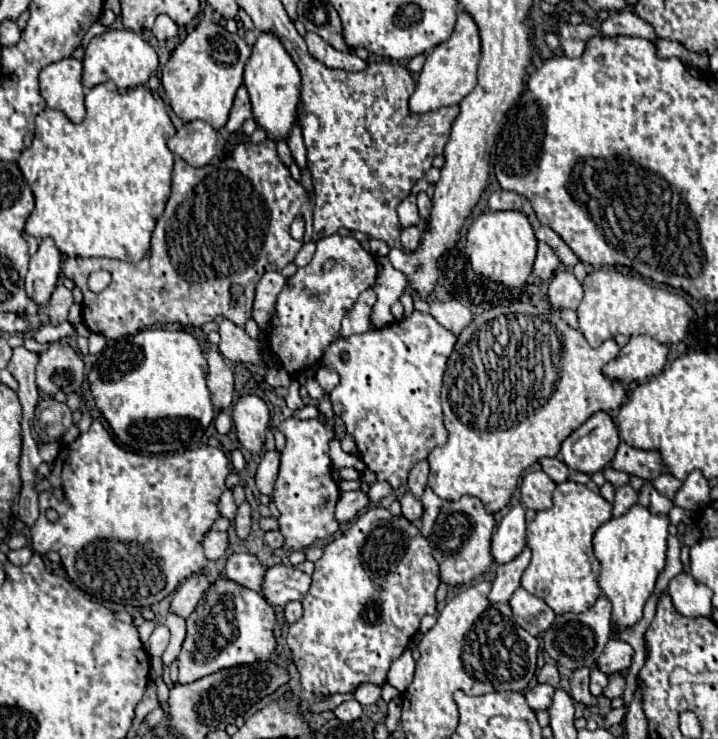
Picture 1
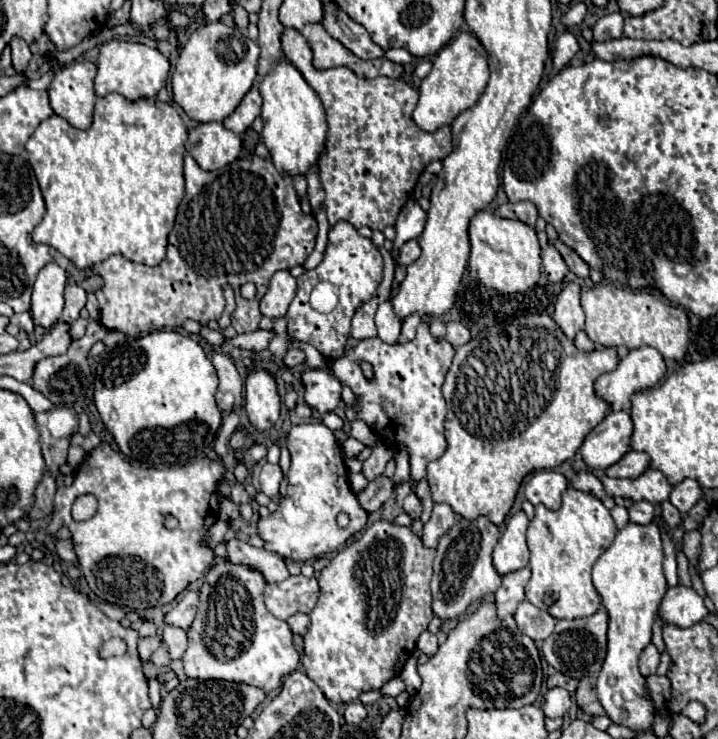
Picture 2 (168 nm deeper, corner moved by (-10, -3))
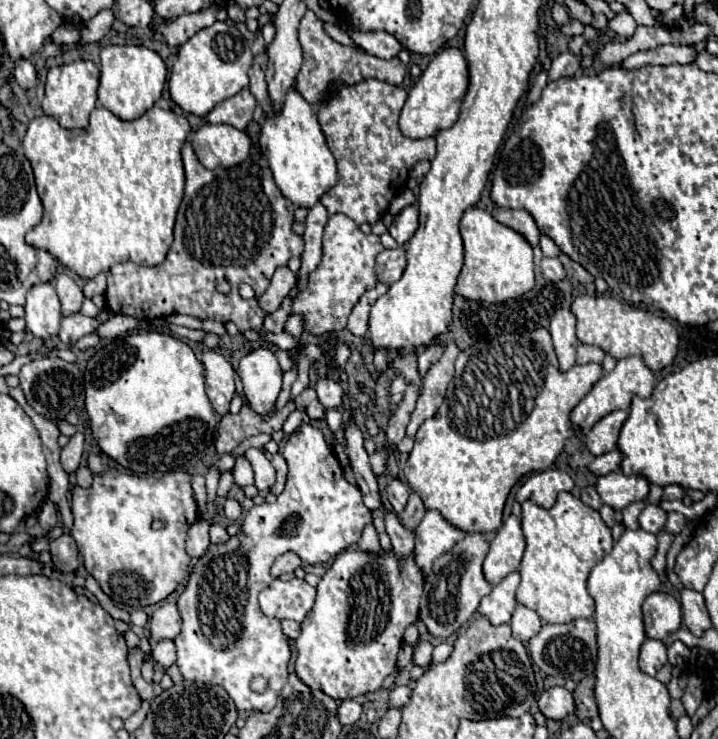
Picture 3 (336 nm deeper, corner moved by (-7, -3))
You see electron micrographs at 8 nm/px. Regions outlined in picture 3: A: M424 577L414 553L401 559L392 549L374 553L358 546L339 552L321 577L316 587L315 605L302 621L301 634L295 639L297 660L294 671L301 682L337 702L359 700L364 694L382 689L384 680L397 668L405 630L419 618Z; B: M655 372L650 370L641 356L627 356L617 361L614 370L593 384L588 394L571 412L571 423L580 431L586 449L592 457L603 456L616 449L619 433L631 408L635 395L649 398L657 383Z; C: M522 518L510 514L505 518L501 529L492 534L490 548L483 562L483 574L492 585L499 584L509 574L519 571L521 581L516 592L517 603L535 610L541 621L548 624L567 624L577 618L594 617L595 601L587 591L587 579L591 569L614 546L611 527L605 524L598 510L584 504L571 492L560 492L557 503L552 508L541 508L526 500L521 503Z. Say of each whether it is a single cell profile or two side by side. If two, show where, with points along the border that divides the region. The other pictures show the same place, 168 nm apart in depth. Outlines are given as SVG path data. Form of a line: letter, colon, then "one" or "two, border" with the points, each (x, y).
A: one
B: two, border (628, 411), (626, 409), (614, 409), (606, 413), (582, 435)
C: two, border (521, 519), (520, 527), (525, 540), (525, 548), (518, 570)

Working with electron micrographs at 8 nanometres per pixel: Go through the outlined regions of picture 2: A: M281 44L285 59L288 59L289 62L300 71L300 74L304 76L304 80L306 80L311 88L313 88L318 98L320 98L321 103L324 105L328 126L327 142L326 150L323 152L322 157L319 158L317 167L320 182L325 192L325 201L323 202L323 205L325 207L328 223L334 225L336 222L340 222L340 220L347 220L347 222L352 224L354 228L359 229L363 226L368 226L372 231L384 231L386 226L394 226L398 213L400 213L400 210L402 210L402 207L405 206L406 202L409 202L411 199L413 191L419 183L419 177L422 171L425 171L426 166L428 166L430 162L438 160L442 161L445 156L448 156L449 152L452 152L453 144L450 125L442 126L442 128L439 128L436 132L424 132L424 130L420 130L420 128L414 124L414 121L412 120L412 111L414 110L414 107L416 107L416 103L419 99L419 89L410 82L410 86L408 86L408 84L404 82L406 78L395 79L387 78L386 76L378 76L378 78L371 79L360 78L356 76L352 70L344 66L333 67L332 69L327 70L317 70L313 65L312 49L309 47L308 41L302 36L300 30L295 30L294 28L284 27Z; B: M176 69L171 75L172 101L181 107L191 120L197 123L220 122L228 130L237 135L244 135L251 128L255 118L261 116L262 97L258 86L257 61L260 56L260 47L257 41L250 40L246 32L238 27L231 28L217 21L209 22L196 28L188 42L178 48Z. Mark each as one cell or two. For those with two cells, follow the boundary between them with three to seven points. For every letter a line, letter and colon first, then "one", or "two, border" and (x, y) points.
A: one
B: two, border (255, 86), (241, 98), (233, 110), (220, 122)

